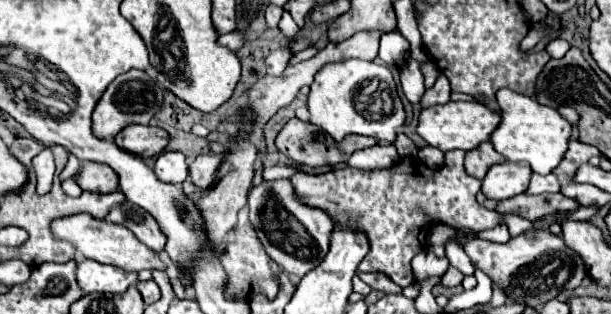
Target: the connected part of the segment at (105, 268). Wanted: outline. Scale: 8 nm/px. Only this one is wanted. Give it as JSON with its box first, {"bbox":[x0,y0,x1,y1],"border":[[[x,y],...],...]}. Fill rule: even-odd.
{"bbox":[76,260,136,294],"border":[[[80,260],[76,268],[76,280],[82,294],[92,292],[126,292],[128,286],[136,284],[134,272],[122,272],[122,268],[108,266],[108,264],[94,264],[94,260]]]}

